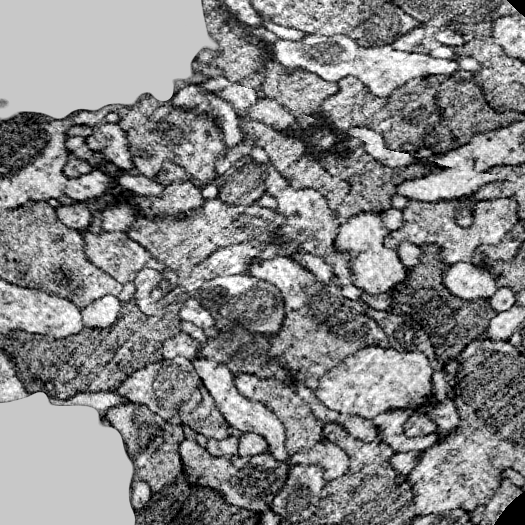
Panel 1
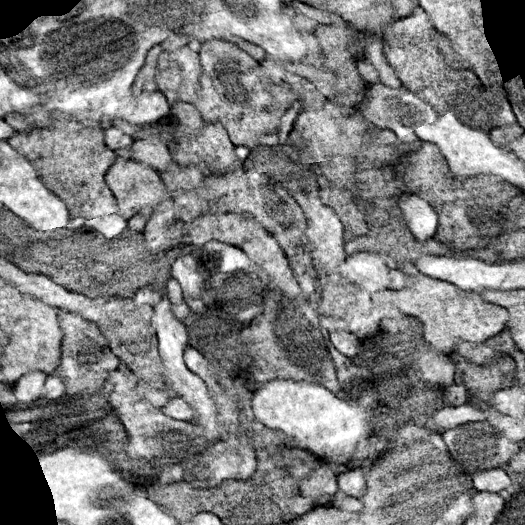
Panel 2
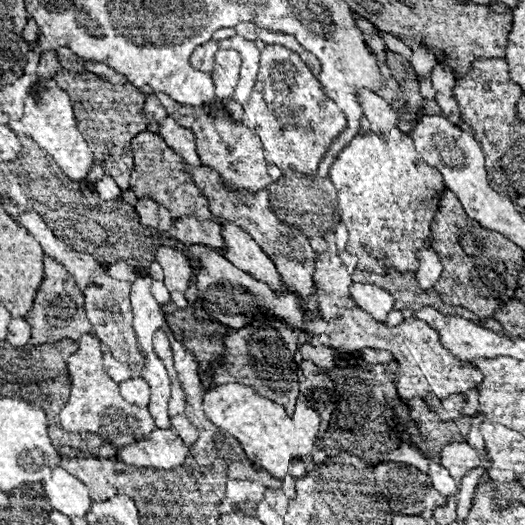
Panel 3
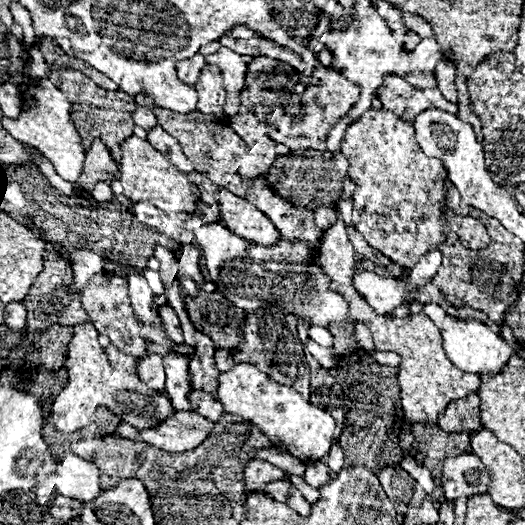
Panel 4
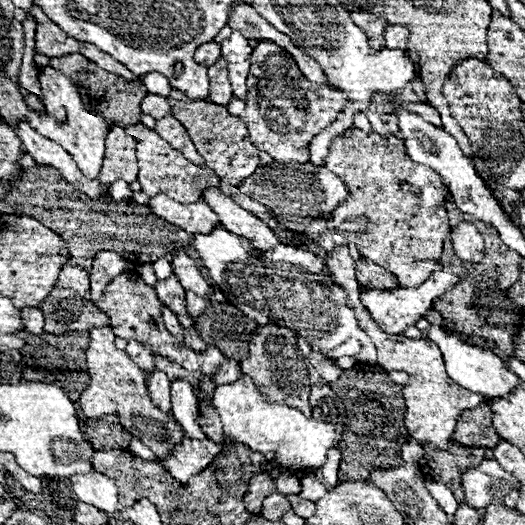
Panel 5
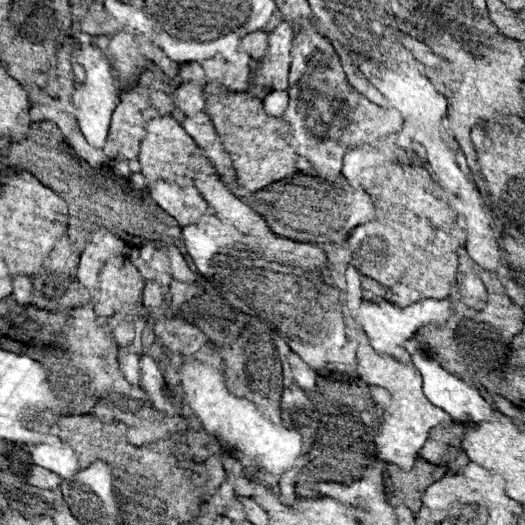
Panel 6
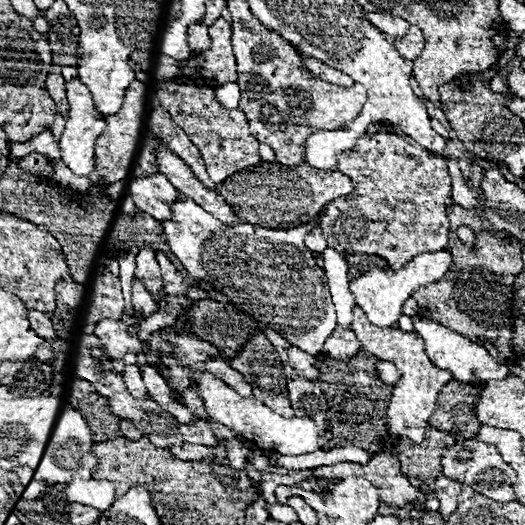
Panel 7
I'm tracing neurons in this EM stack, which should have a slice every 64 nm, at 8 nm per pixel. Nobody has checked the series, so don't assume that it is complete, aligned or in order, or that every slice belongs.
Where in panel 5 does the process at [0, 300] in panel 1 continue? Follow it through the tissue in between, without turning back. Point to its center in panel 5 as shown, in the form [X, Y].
[83, 137]

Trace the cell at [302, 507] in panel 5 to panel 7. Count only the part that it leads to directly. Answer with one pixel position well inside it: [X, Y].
[307, 515]

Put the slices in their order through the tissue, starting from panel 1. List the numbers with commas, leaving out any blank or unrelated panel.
1, 2, 3, 4, 5, 6, 7

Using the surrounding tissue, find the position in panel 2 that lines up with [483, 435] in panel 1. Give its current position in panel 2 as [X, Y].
[370, 516]

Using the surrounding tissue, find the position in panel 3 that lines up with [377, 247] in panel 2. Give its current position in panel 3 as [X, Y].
[382, 284]

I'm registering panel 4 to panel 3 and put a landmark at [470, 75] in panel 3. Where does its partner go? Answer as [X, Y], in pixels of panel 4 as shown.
[477, 65]

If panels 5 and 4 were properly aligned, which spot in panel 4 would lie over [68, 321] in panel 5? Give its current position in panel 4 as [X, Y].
[54, 317]

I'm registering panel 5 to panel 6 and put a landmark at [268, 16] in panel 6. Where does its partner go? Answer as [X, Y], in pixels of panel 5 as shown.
[220, 26]

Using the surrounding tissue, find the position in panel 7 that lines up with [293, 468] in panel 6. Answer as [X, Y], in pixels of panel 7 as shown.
[309, 453]

